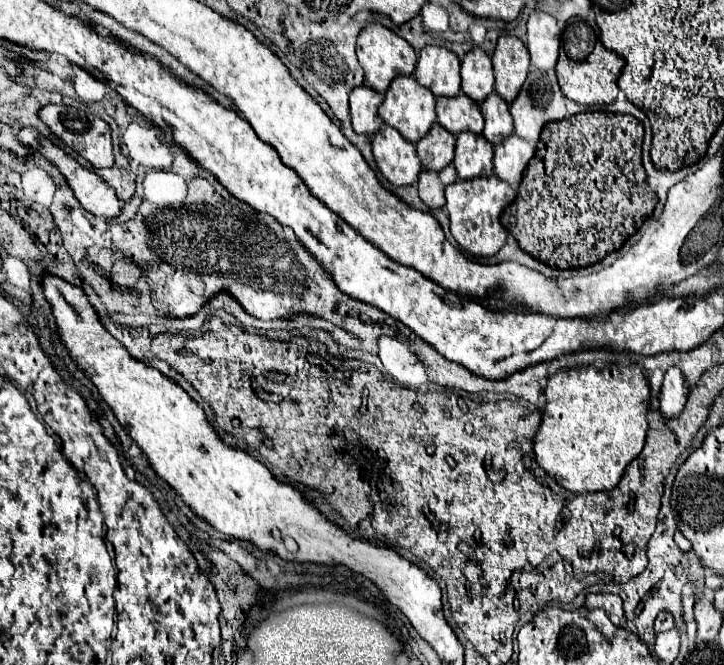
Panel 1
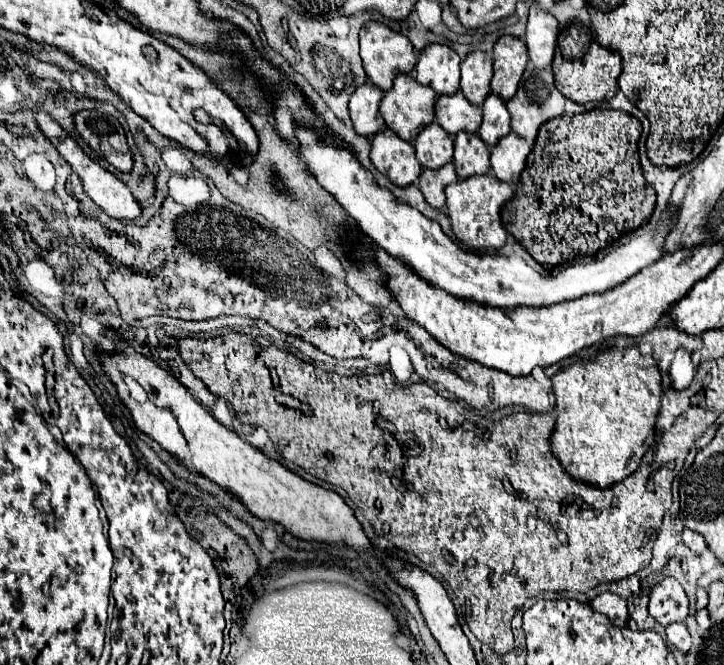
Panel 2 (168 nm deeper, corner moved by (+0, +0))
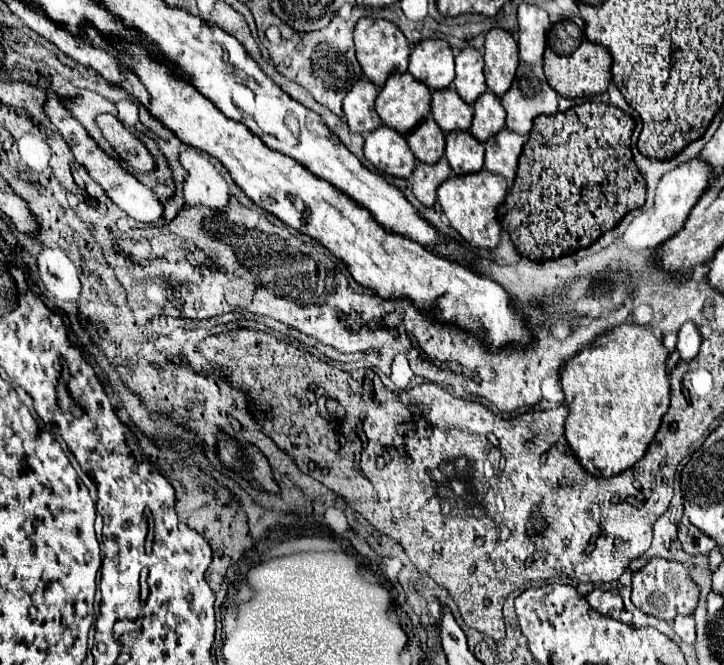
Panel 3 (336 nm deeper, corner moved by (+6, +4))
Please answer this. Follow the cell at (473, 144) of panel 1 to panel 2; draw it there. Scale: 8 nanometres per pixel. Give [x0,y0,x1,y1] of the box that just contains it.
[455,133,489,179]

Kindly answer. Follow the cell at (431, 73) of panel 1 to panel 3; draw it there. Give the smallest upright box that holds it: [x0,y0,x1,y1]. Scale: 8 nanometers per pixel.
[409,39,455,89]

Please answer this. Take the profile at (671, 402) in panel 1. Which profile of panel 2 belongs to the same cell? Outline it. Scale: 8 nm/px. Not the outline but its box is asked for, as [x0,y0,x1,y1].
[669,349,695,389]

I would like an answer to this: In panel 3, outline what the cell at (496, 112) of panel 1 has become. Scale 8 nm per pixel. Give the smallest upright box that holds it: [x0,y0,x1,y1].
[471,91,505,141]

